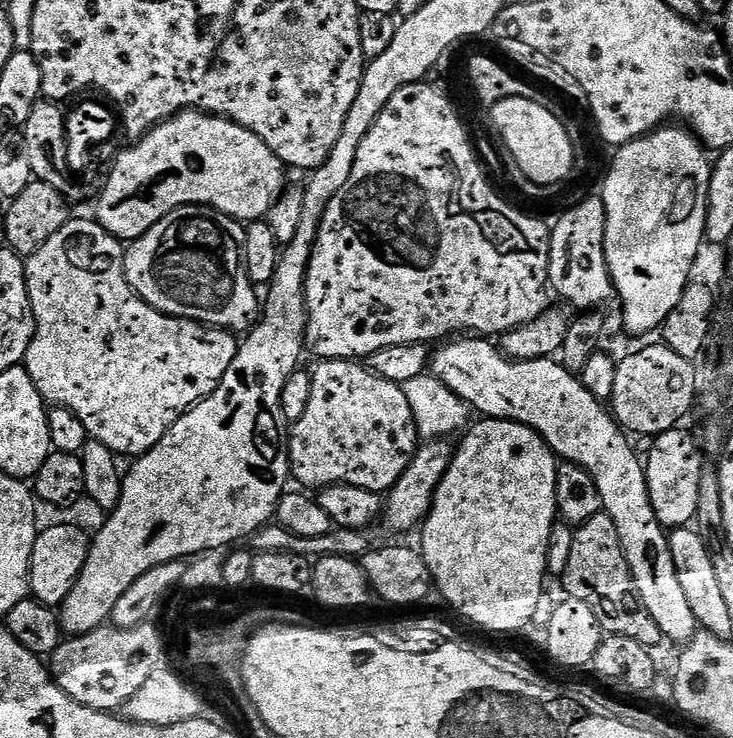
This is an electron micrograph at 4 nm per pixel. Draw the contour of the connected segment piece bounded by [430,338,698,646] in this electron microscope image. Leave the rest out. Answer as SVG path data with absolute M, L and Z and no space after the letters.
M456 338L440 347L444 346L445 348L440 348L437 352L435 349L435 351L431 353L431 375L437 376L446 386L450 386L450 390L454 390L454 394L458 394L458 398L465 400L473 413L480 412L476 414L490 420L513 420L519 424L524 424L528 428L533 428L561 461L576 464L582 470L586 470L586 474L590 474L590 478L596 483L596 489L600 495L601 509L611 518L614 522L614 526L618 529L618 538L622 542L622 550L626 554L626 562L632 571L632 586L636 595L640 597L640 601L643 602L644 609L648 611L650 618L654 618L654 622L658 622L658 630L662 630L665 641L670 642L670 640L673 640L677 646L683 646L687 644L689 640L694 639L698 631L698 625L694 618L694 610L690 610L690 601L686 599L686 593L683 592L682 585L678 583L678 570L674 570L674 554L670 554L669 533L658 522L658 514L654 514L654 506L650 506L650 490L646 482L646 474L644 473L645 461L642 459L641 453L639 456L639 454L632 449L632 444L628 441L631 440L629 433L625 432L624 429L616 423L616 418L612 415L611 411L609 411L594 394L590 394L590 390L586 390L586 386L581 382L579 375L570 370L566 370L559 359L513 360L511 357L504 355L500 348L488 338Z

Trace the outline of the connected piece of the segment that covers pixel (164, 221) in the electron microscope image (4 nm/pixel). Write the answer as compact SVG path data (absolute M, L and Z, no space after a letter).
M184 204L180 208L174 209L170 214L166 214L166 218L162 218L158 221L145 236L139 236L138 239L131 241L131 243L127 245L124 253L124 273L132 289L137 292L147 304L154 306L160 312L164 312L168 316L181 316L187 320L197 320L199 324L207 324L214 328L226 328L233 334L247 333L252 325L257 323L258 317L262 312L262 304L258 296L256 300L257 289L254 287L252 279L248 277L248 273L244 271L243 247L246 242L244 230L245 225L232 216L222 214L213 208L205 208L203 204Z

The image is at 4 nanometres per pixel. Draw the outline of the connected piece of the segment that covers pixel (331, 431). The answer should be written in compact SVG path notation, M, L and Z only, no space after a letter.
M320 360L317 365L317 368L313 367L311 369L312 385L310 386L310 403L306 406L306 414L302 414L302 418L298 418L291 425L288 438L288 463L295 483L297 480L300 483L297 485L303 486L308 490L328 488L332 484L349 484L350 486L358 486L362 490L370 490L371 492L379 492L381 494L387 493L400 481L406 466L410 466L410 462L415 458L418 447L418 433L416 431L416 423L414 422L414 414L410 410L410 402L406 402L406 394L403 387L394 381L384 380L382 377L376 376L375 373L369 371L360 362Z

